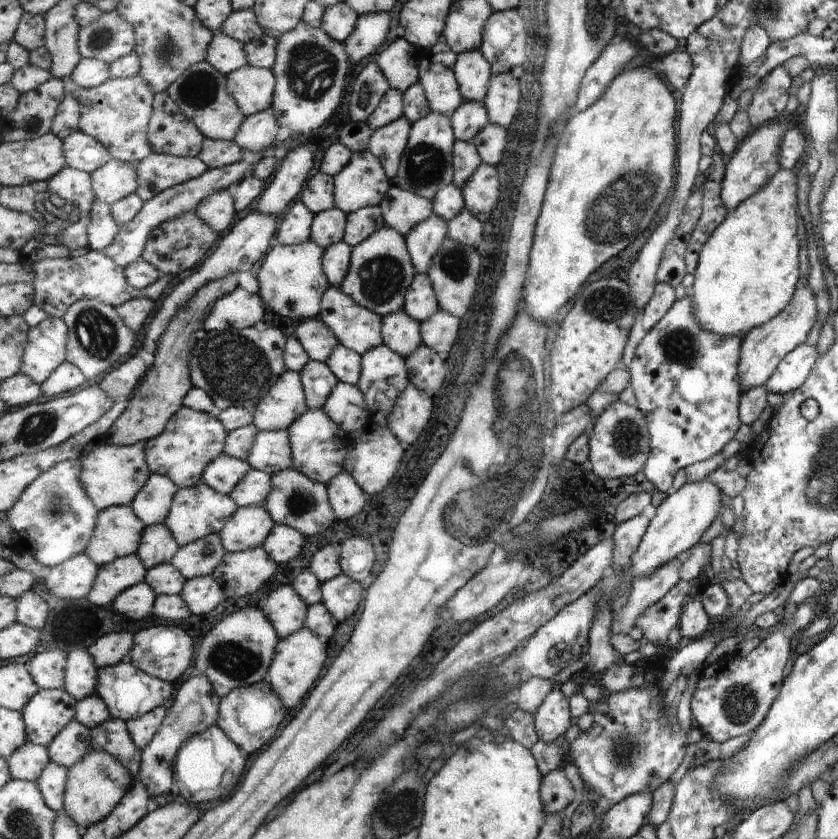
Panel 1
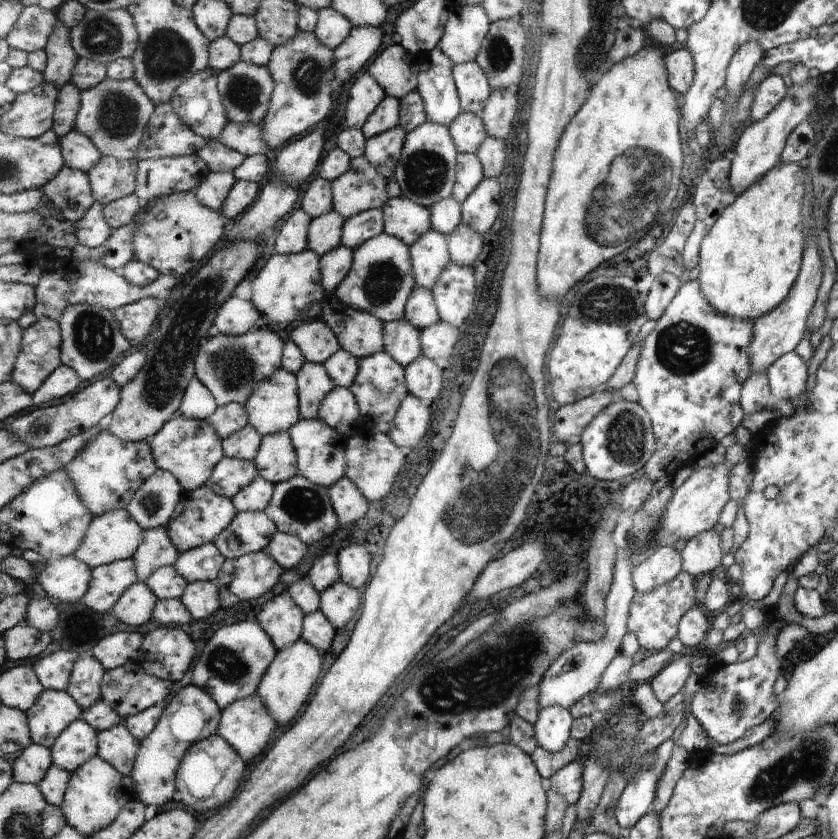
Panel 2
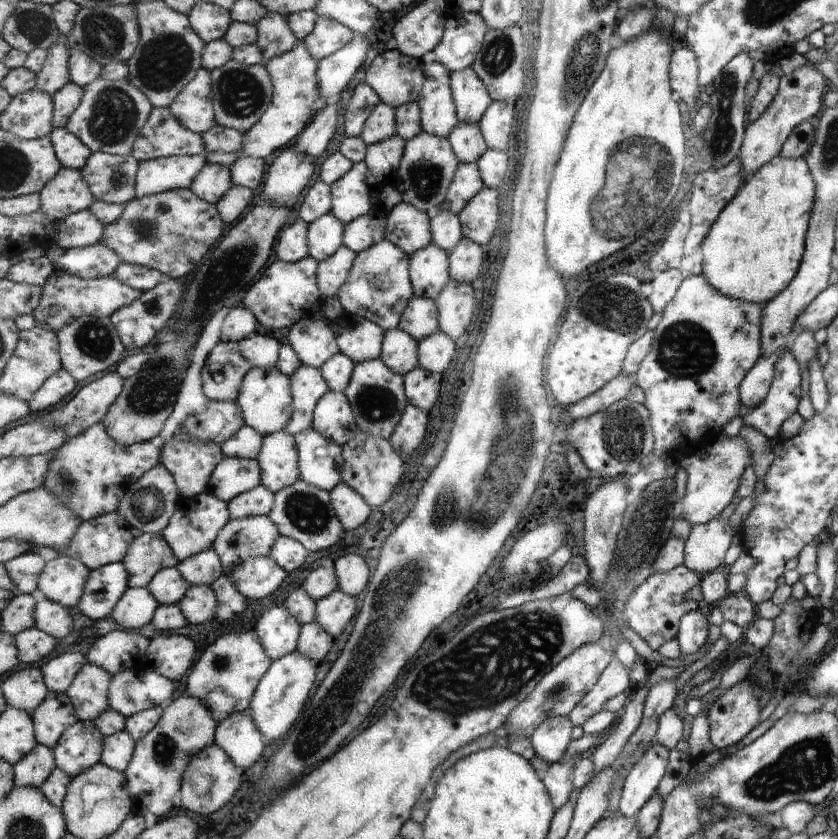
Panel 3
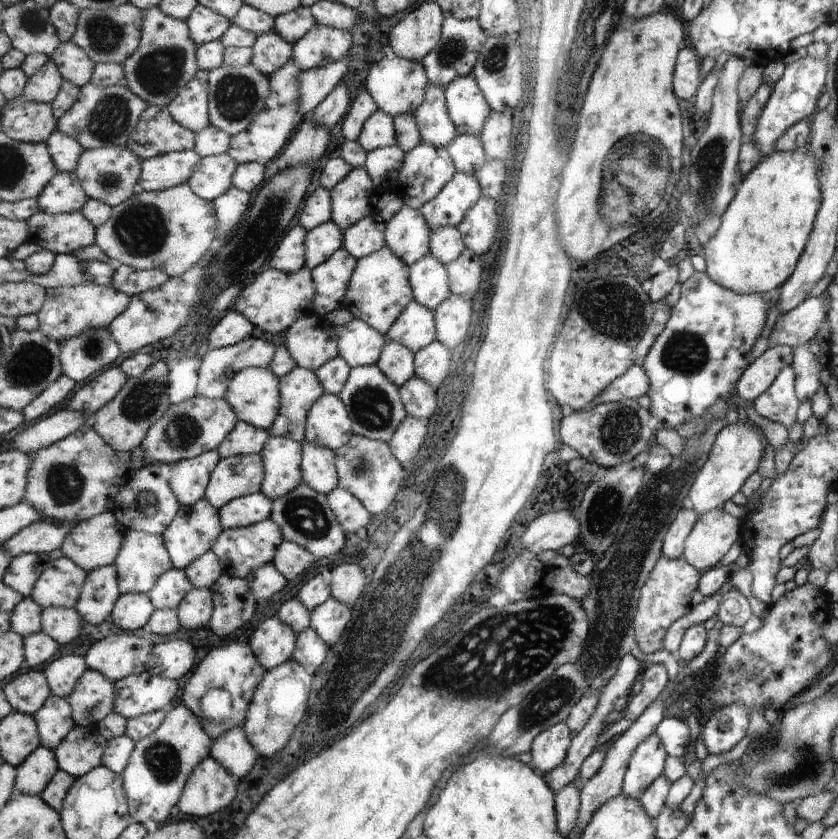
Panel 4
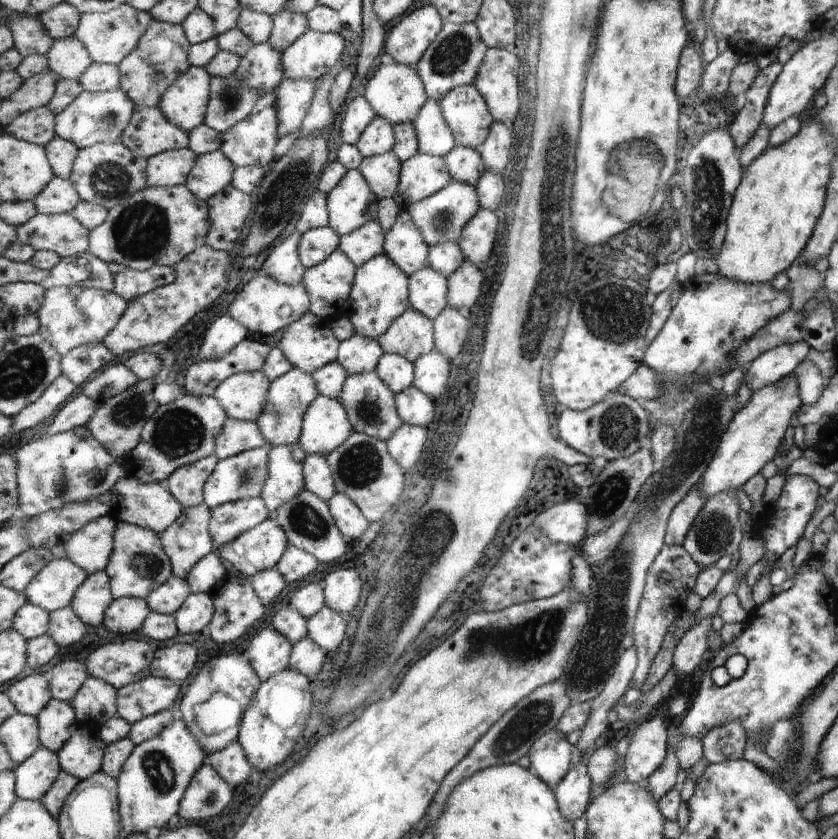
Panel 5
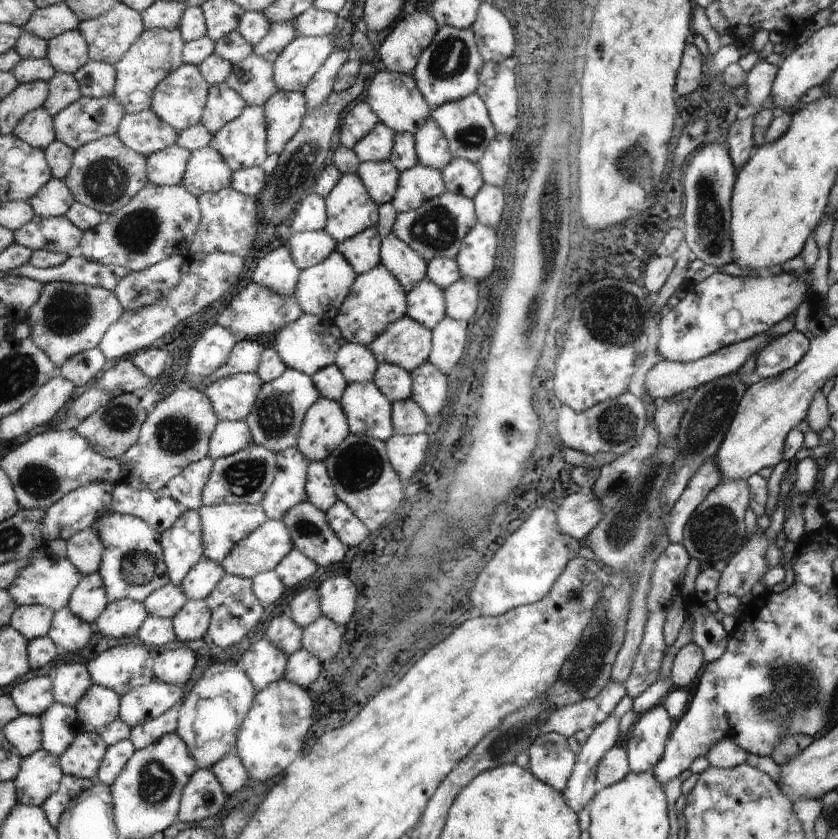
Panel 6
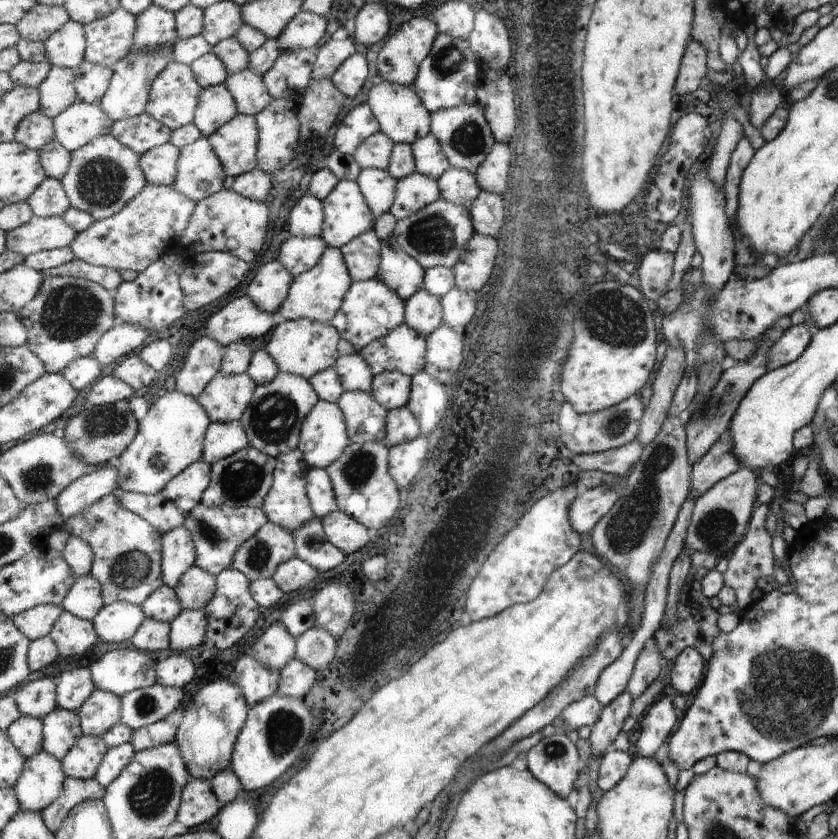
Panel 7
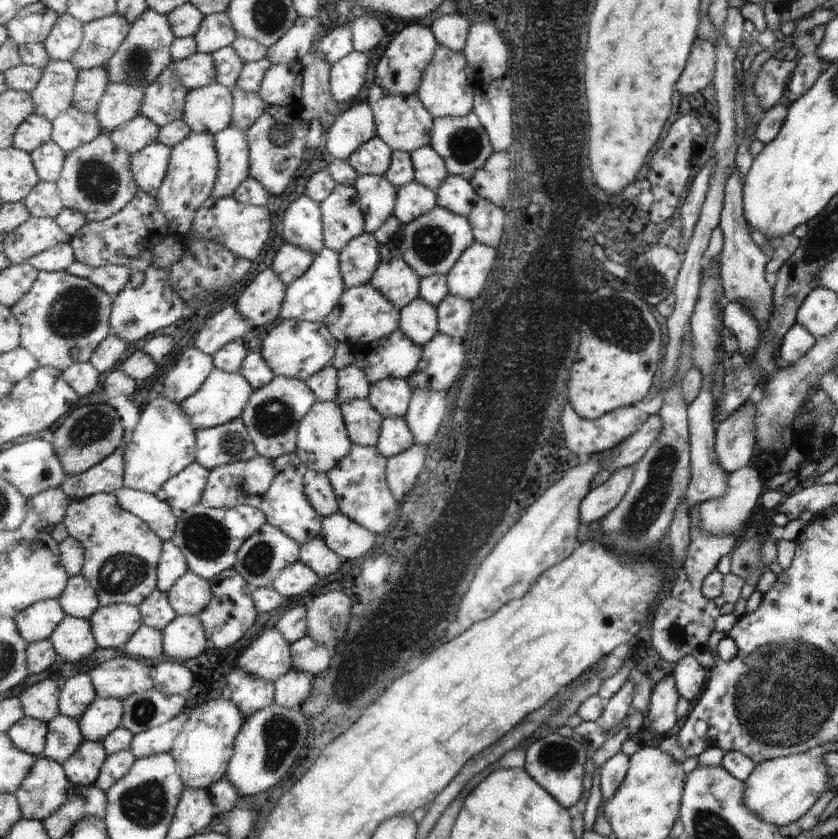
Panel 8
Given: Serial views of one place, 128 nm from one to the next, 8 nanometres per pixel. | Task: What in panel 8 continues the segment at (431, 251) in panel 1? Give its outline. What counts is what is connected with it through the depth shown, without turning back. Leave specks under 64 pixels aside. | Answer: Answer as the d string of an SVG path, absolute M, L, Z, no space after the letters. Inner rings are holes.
M422 298L412 300L407 307L400 310L399 330L421 347L430 343L438 334L436 307Z

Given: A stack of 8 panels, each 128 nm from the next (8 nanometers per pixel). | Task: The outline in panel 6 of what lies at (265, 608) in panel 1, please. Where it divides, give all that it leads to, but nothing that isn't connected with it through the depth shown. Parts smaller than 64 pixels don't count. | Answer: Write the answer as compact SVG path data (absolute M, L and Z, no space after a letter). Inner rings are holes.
M263 637L250 646L239 667L248 674L254 690L260 692L268 684L286 676L288 658L289 656L276 648L268 638Z

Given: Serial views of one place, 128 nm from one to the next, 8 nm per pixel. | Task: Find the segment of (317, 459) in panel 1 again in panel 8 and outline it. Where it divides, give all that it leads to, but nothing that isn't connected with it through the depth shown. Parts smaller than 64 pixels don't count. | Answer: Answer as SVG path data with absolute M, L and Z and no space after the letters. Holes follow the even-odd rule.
M307 469L304 484L306 485L307 499L322 518L334 515L339 510L338 501L327 473Z

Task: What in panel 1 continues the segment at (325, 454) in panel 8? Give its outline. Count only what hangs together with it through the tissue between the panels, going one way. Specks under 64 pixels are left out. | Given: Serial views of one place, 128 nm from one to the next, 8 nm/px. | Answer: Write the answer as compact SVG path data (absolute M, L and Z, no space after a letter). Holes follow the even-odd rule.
M340 381L332 389L322 410L349 434L364 428L371 416L367 400L358 386Z

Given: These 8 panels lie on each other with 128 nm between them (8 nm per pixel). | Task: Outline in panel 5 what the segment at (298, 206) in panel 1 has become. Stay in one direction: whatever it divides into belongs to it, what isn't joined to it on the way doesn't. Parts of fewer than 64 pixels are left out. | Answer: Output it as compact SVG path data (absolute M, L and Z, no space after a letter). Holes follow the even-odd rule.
M294 230L270 252L261 266L261 271L280 284L296 286L302 283L306 268L298 256L300 238L300 232Z

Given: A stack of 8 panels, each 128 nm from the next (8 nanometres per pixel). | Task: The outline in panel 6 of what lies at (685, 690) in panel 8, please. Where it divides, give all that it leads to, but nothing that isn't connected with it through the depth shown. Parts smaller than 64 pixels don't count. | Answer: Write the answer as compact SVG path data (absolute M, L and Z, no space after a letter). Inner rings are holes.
M694 642L686 644L676 654L671 670L671 679L678 688L690 686L696 678L696 672L702 668L704 662L703 650Z

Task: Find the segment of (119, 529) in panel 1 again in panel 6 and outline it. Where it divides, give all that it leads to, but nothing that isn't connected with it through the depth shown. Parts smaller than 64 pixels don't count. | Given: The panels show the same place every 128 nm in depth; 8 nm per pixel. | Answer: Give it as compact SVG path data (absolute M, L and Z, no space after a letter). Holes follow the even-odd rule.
M98 526L76 533L68 540L67 556L85 575L100 573L106 554L106 544Z

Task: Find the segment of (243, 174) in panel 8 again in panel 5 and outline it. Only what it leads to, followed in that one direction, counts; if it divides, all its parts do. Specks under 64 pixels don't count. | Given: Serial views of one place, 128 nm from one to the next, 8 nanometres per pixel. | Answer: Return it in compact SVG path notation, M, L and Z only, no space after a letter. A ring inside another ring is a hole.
M275 90L259 96L244 122L240 122L236 128L224 133L224 146L222 152L236 164L237 167L261 166L264 168L268 162L274 161L274 148L278 140L278 118L276 118L276 94Z

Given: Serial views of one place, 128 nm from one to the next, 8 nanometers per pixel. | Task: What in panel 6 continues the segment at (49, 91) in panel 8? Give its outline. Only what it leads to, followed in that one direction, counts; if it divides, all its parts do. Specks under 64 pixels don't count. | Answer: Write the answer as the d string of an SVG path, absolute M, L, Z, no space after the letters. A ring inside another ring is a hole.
M57 72L50 82L50 98L44 108L58 116L63 110L76 104L83 98L83 88L80 88L80 81L75 74L68 72Z

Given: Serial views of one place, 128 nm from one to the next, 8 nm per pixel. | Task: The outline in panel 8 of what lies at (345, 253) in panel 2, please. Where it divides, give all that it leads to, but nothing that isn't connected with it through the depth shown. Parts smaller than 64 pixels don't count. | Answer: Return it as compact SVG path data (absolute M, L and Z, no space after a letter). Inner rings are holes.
M324 247L314 257L311 268L308 268L308 271L286 287L279 320L294 319L322 323L326 320L326 316L338 306L340 297L346 288L342 273L342 257L339 252Z

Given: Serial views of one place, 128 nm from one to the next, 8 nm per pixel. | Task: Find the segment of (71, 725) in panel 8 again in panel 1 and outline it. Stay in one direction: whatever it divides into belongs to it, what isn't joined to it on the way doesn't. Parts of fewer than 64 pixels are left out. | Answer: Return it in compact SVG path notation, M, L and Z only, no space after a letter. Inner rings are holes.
M42 689L23 710L28 738L49 747L76 719L79 700L64 689Z

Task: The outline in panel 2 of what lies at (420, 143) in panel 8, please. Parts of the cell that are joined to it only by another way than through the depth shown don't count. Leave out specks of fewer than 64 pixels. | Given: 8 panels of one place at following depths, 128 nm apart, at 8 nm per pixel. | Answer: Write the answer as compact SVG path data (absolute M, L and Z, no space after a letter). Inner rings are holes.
M392 44L380 52L367 73L378 81L386 95L400 100L417 90L421 62L421 56L406 52L399 44Z

